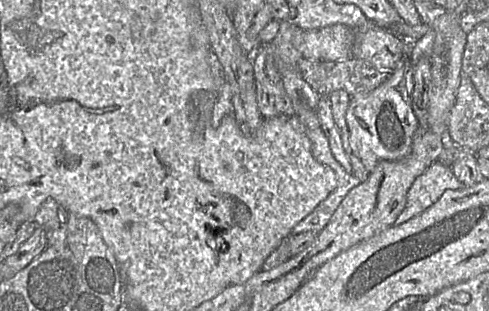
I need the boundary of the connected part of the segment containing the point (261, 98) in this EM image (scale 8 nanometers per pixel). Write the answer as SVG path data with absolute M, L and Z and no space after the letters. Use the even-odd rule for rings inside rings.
M286 21L280 23L279 33L271 43L267 45L260 43L255 50L249 53L255 73L258 108L263 120L276 116L287 116L295 120L295 124L308 133L314 129L299 119L300 110L307 109L316 114L320 94L302 79L297 70L292 70L292 68L296 68L297 64L305 59L296 47L302 41L303 30L309 29L302 29Z

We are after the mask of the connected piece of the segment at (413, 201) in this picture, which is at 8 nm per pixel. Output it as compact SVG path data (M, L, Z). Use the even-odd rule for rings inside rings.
M434 162L418 176L407 194L406 206L394 225L402 224L422 214L431 207L446 190L465 188L455 177L452 168Z

